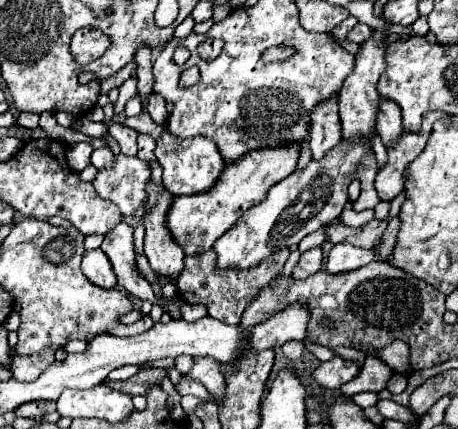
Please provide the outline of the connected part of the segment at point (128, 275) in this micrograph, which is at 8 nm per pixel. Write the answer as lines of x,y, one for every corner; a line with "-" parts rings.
122,221
116,229
112,229
104,237
100,249
108,255
112,267
116,271
118,285
124,287
128,295
138,297
142,301
158,303
150,283
136,269
136,253
134,253
134,237
132,235
134,235
134,227

